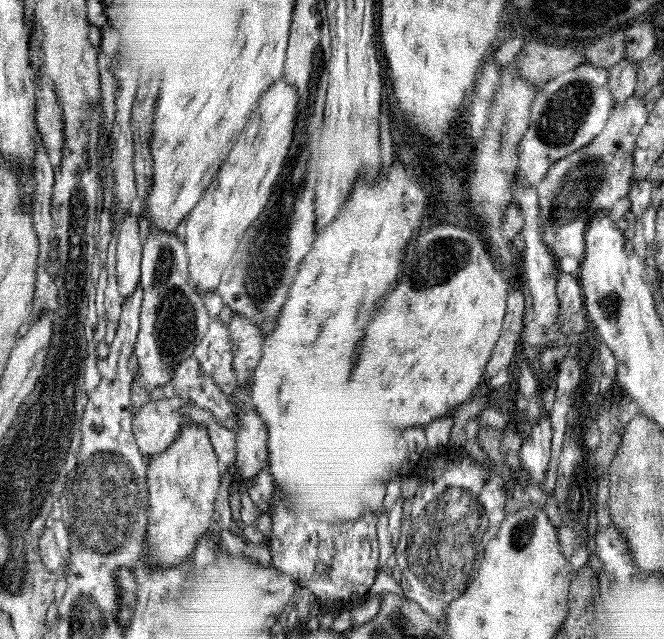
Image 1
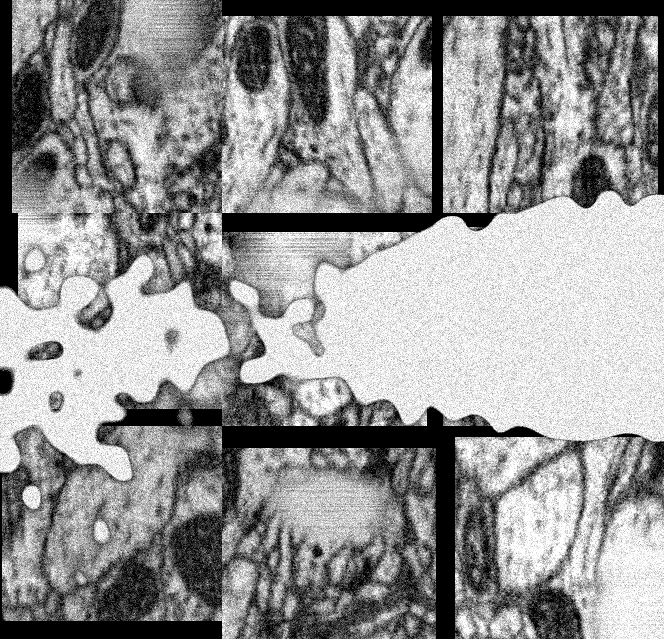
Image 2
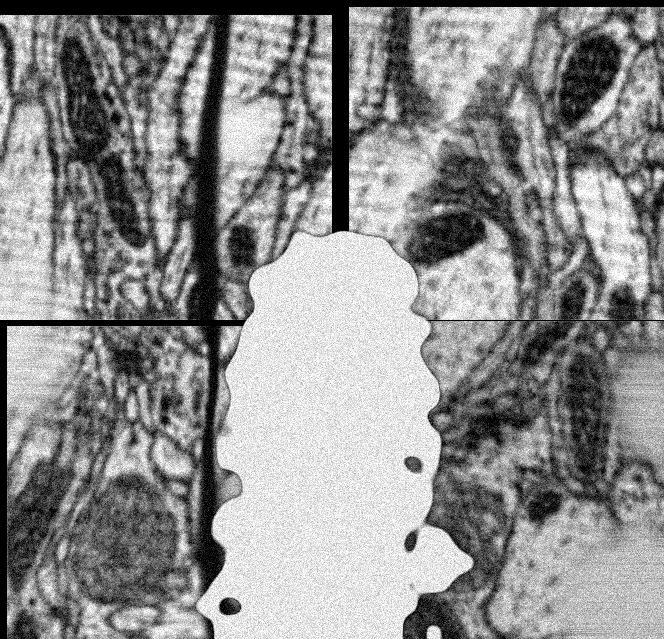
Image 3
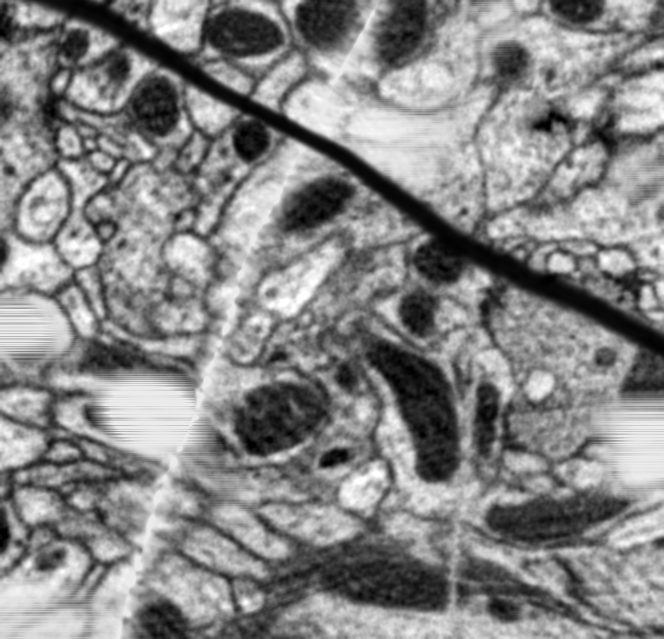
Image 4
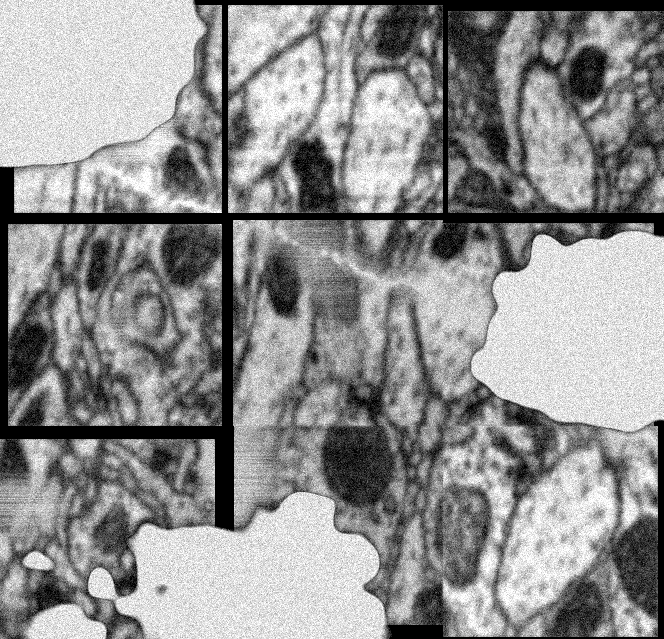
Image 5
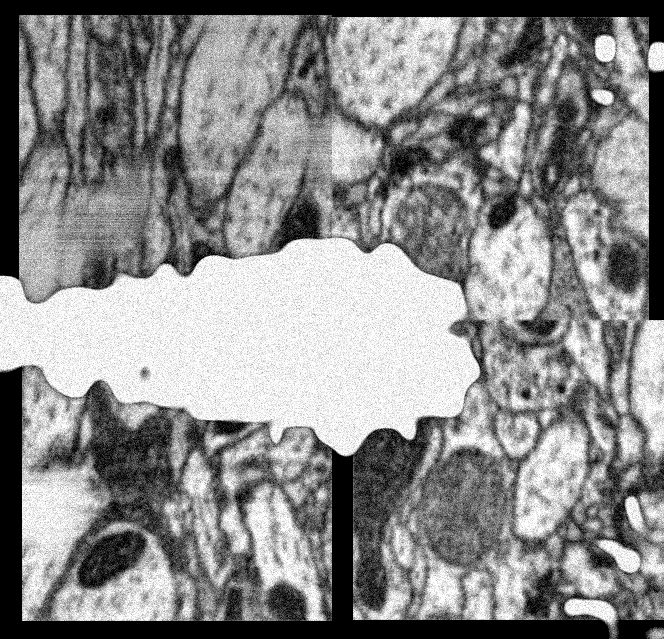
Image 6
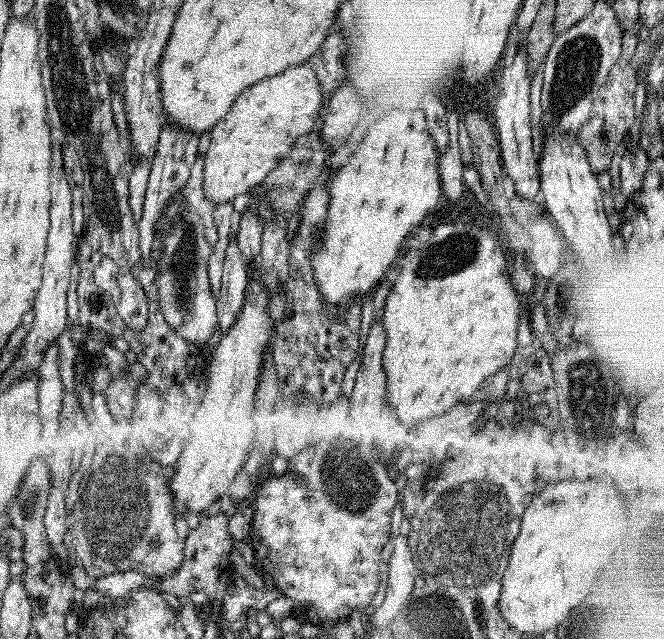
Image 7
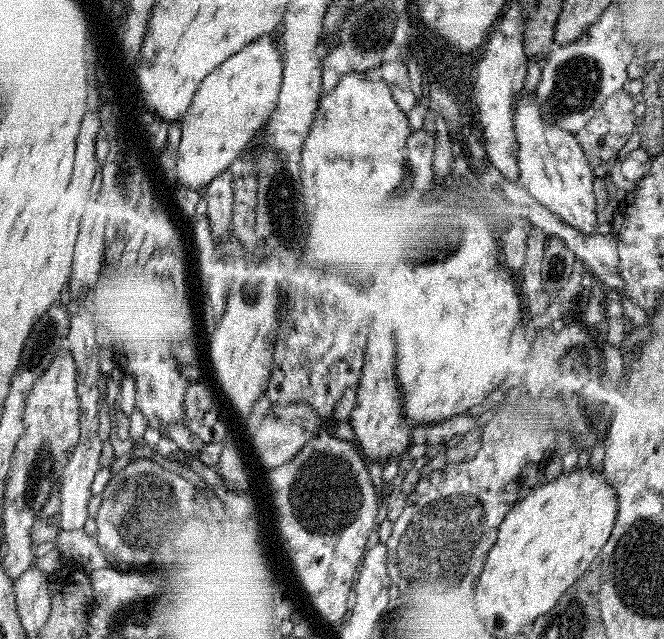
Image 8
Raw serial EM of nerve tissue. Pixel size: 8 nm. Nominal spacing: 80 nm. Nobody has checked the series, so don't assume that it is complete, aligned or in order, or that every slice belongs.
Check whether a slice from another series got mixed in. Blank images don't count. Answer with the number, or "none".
4

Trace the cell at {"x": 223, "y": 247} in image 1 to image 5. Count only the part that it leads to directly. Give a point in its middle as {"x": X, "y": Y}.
{"x": 281, "y": 101}

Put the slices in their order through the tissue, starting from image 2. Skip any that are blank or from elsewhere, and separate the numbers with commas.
2, 5, 8, 7, 3, 6, 1

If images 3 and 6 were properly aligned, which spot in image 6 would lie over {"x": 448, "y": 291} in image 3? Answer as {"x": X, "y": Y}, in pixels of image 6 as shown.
{"x": 119, "y": 600}

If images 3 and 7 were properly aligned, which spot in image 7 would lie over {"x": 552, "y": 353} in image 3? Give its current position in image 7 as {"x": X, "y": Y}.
{"x": 557, "y": 365}

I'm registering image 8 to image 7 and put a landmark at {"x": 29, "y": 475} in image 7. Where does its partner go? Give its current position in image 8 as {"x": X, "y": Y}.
{"x": 47, "y": 478}

